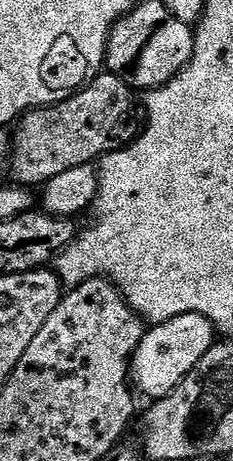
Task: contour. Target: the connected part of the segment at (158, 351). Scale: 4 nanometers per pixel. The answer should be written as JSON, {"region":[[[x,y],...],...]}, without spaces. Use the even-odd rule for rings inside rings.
{"region":[[[187,313],[168,319],[165,323],[150,326],[129,361],[132,386],[140,394],[142,391],[149,401],[166,399],[180,385],[183,377],[187,377],[187,373],[191,373],[191,369],[195,369],[195,365],[203,361],[205,354],[213,348],[214,342],[213,323],[199,313]]]}

